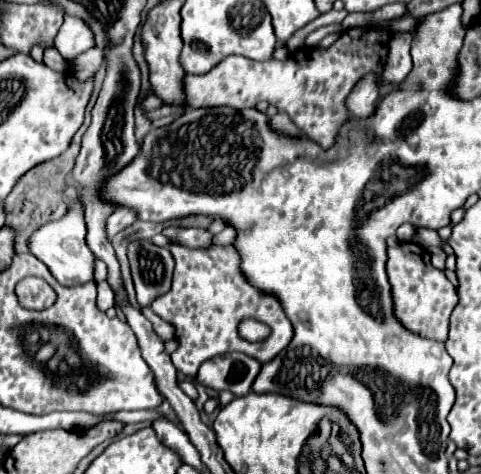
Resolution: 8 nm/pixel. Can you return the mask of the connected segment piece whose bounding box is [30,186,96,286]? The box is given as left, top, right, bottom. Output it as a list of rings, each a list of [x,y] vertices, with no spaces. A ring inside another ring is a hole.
[[[76,186],[66,188],[66,198],[70,198],[68,214],[62,220],[49,222],[36,230],[30,238],[30,252],[48,266],[48,270],[60,284],[78,286],[78,284],[94,280],[96,256],[92,254],[92,250],[88,250],[88,244],[86,244],[86,224],[84,224],[82,202],[78,200]],[[36,242],[40,242],[40,244],[36,244]]]

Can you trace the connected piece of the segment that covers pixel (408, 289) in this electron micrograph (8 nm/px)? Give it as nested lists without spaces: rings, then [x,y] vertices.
[[[400,242],[388,248],[386,272],[392,286],[394,314],[396,318],[400,318],[400,324],[422,338],[446,342],[448,318],[458,302],[458,294],[450,284],[450,280],[444,276],[444,272],[436,270],[430,264],[429,252],[414,242]]]

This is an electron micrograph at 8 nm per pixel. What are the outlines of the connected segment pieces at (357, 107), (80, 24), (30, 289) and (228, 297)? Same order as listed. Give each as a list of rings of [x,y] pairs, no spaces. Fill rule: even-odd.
[[[365,75],[354,88],[354,92],[348,96],[346,104],[350,108],[350,112],[356,118],[370,118],[376,110],[376,102],[378,102],[378,84],[376,84],[376,75]]]
[[[64,14],[64,24],[54,40],[54,46],[70,62],[82,52],[94,48],[96,40],[92,38],[92,30],[88,30],[88,24],[82,18]]]
[[[24,278],[16,285],[15,293],[28,310],[44,310],[56,302],[56,292],[41,278]]]
[[[170,244],[170,252],[176,260],[172,290],[166,296],[154,300],[152,310],[174,326],[174,338],[178,348],[172,356],[174,366],[186,374],[194,376],[202,362],[208,358],[228,354],[228,352],[244,352],[256,358],[260,364],[270,362],[280,350],[288,346],[292,340],[292,324],[284,316],[278,300],[270,294],[262,294],[254,286],[246,282],[240,272],[240,256],[234,246],[208,246],[208,248],[184,248]],[[242,318],[256,318],[270,326],[272,334],[258,344],[250,344],[238,338],[238,322]]]

